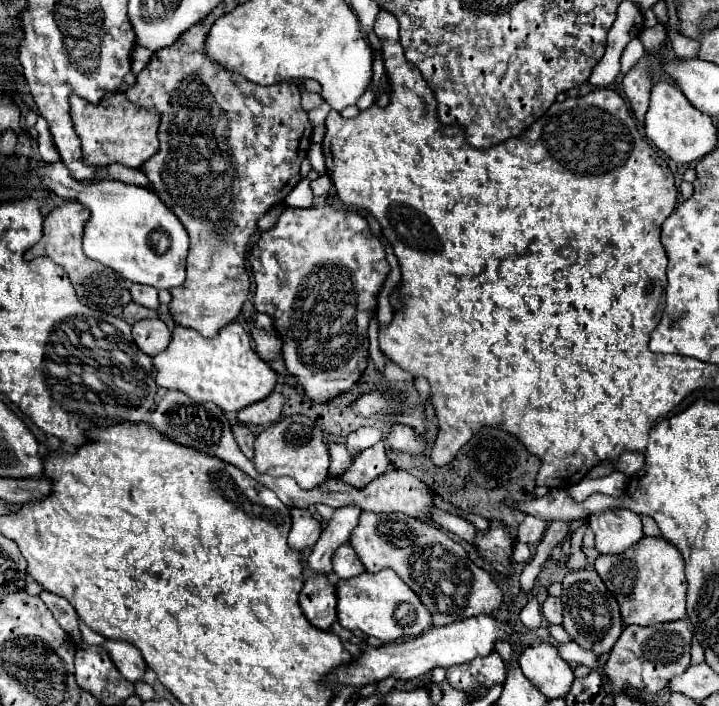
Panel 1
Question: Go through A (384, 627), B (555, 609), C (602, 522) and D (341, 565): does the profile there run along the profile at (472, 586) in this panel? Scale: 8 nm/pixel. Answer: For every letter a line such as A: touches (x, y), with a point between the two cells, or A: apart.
A: touches (408, 586)
B: apart
C: apart
D: touches (357, 555)

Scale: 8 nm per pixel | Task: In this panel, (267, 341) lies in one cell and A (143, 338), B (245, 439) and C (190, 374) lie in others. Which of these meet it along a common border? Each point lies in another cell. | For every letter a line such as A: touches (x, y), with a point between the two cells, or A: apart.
A: apart
B: apart
C: touches (258, 353)

